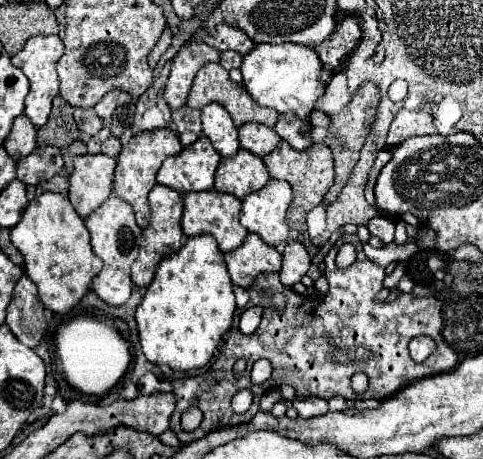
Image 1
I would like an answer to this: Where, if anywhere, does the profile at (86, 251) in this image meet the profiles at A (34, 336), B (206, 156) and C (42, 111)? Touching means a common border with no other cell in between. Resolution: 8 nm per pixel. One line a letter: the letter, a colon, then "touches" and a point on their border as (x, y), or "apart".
A: touches (36, 289)
B: apart
C: apart

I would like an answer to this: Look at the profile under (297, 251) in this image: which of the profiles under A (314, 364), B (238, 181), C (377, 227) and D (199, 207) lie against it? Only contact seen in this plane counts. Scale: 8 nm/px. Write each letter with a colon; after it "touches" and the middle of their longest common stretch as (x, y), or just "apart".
A: touches (284, 284)
B: apart
C: apart
D: apart

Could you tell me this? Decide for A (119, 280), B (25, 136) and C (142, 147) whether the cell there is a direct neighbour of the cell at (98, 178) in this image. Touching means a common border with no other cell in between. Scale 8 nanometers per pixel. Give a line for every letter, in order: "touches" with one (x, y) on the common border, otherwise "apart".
A: touches (98, 206)
B: apart
C: touches (113, 176)

